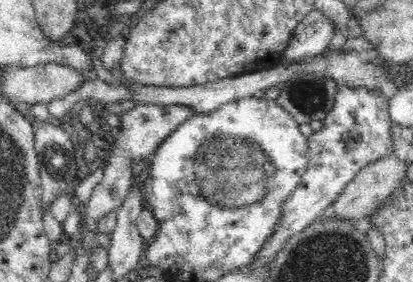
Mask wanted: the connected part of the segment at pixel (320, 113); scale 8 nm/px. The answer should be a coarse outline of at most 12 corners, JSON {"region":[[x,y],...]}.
{"region":[[324,74],[293,76],[278,87],[297,121],[323,121],[337,82]]}

